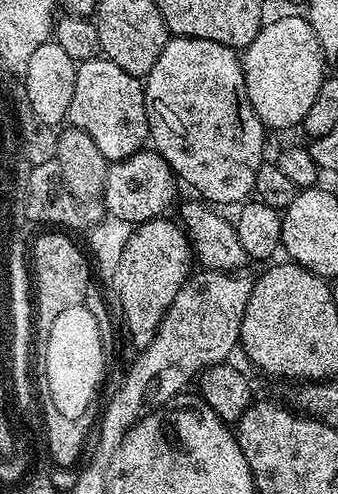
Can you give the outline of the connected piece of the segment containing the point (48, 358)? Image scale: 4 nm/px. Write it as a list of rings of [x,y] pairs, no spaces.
[[[87,304],[66,307],[54,323],[47,326],[48,342],[44,345],[44,377],[48,380],[46,391],[50,399],[54,399],[54,407],[66,415],[66,419],[74,419],[74,415],[82,415],[82,411],[92,409],[92,400],[104,381],[104,337],[100,334],[100,321],[88,310]]]

